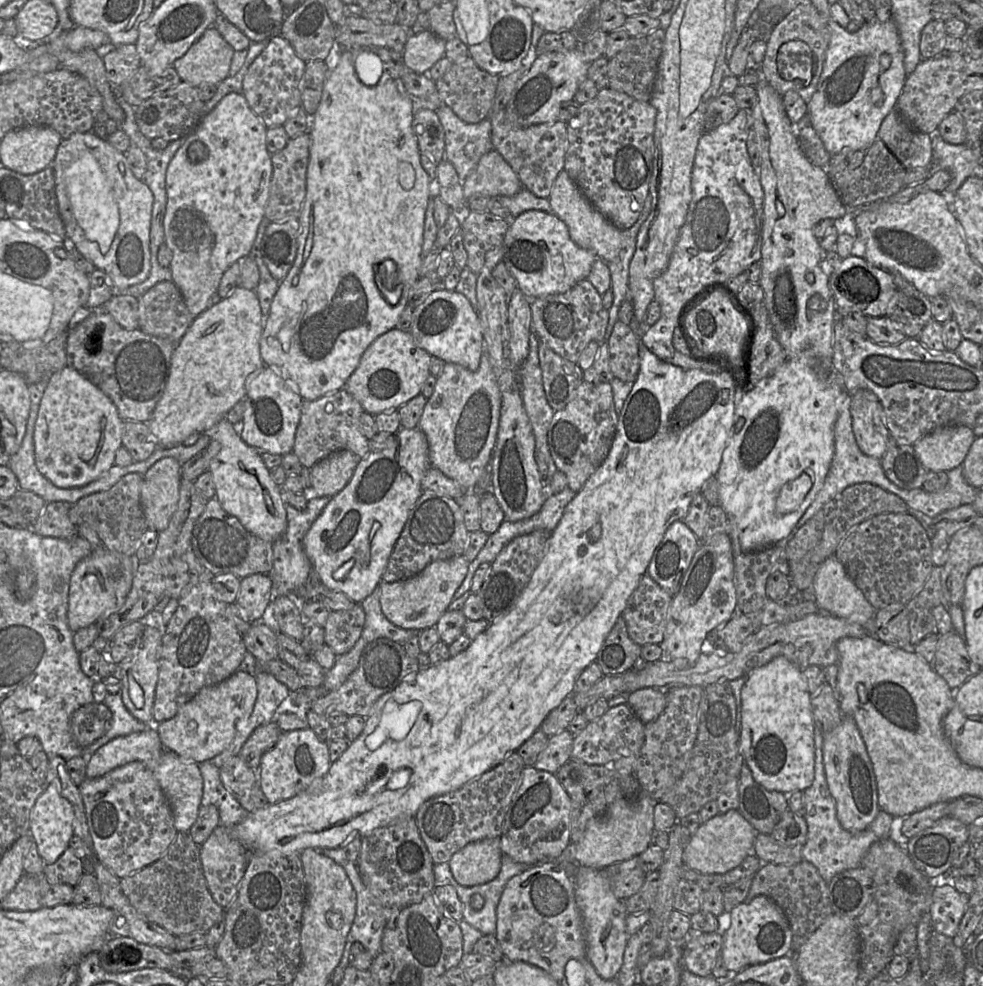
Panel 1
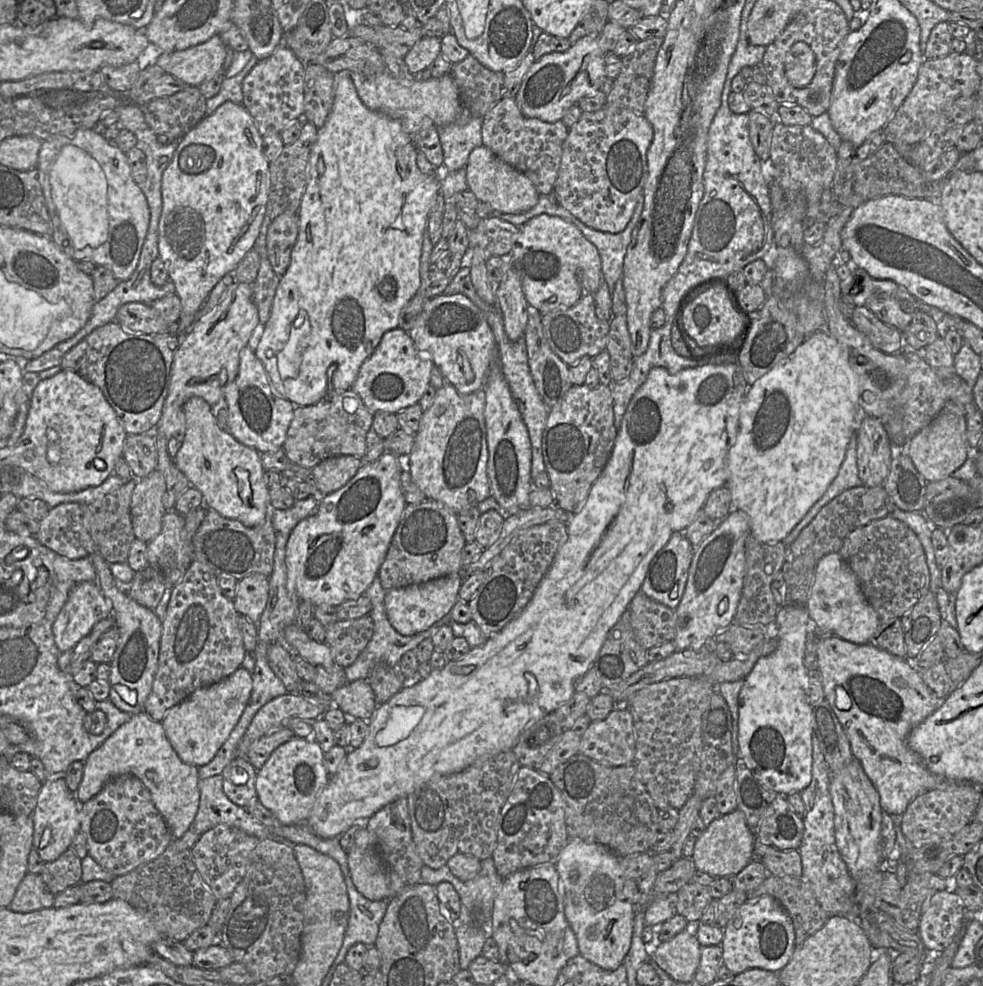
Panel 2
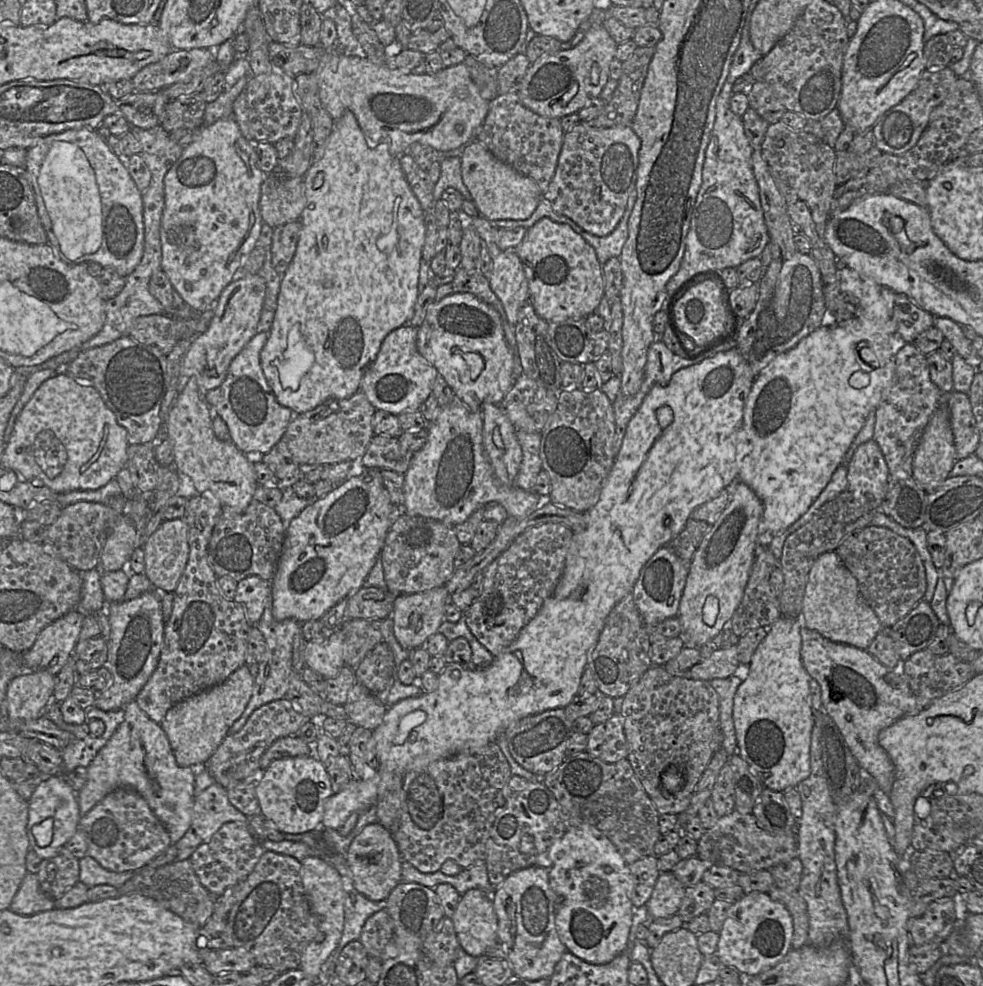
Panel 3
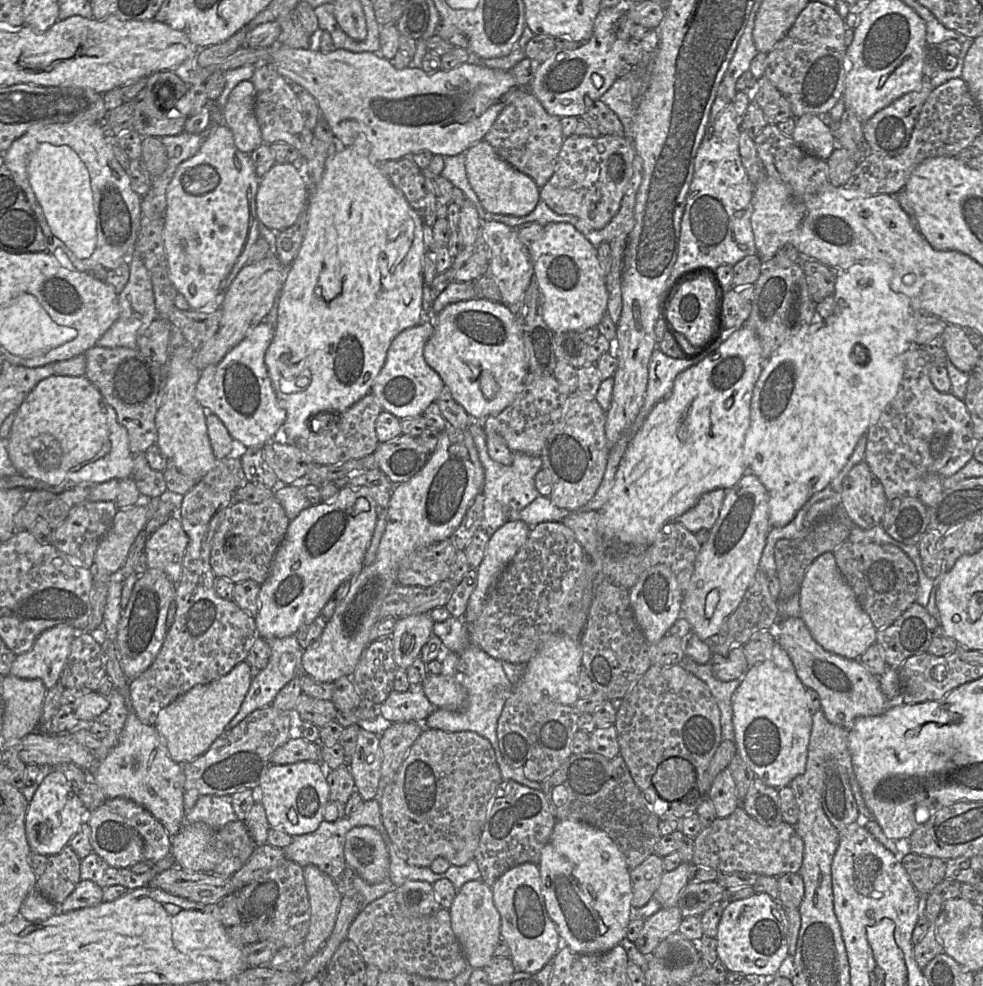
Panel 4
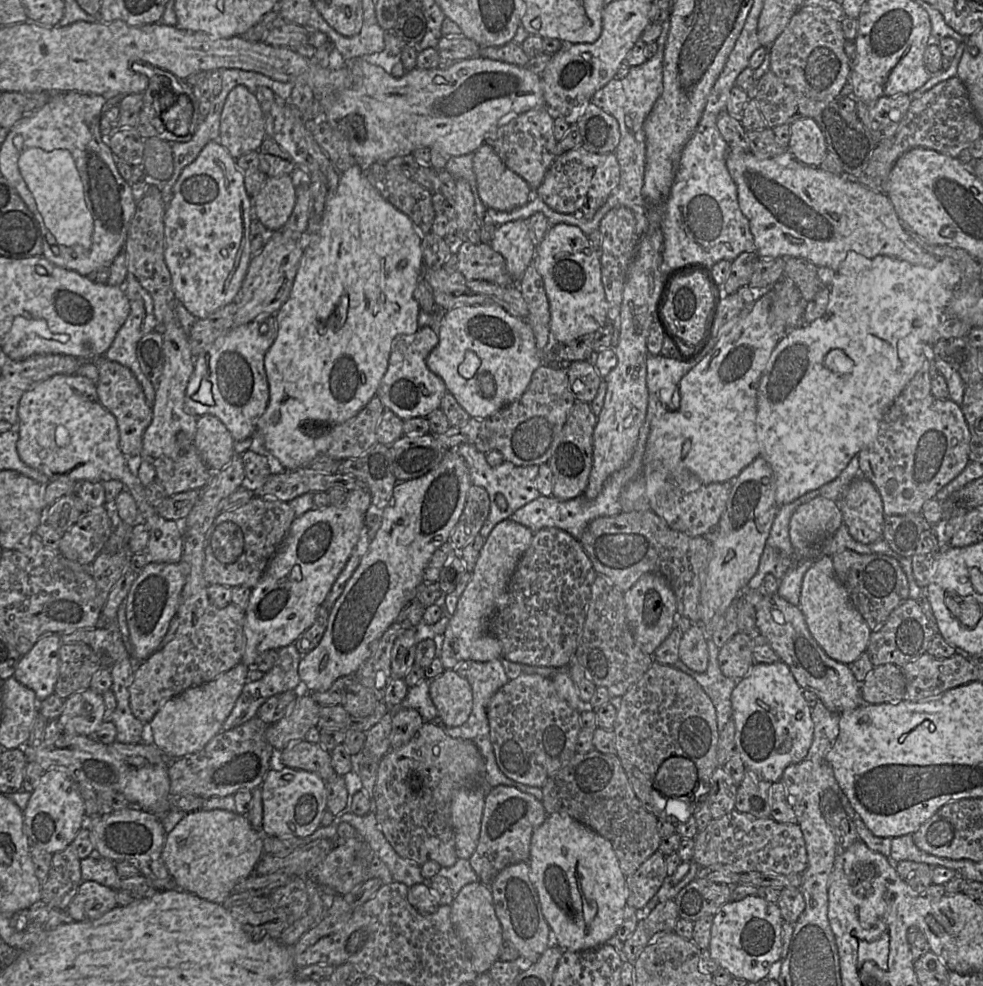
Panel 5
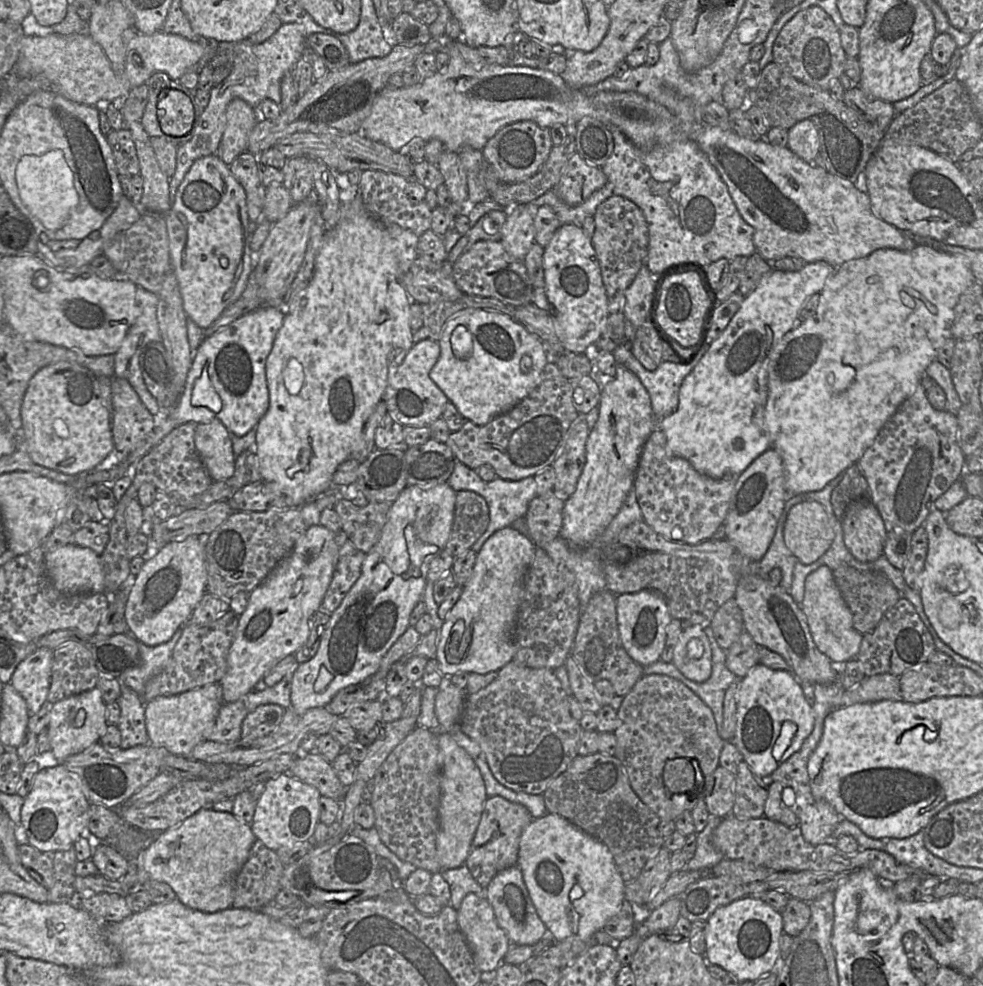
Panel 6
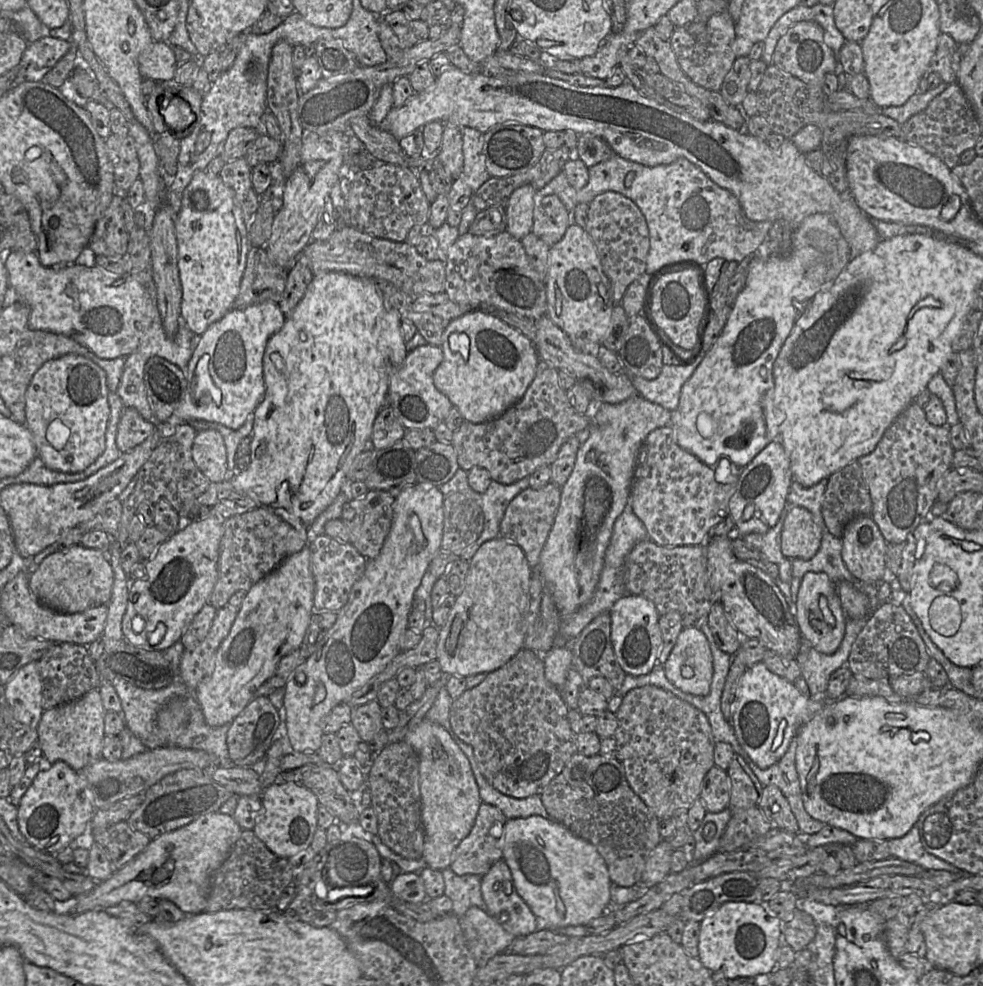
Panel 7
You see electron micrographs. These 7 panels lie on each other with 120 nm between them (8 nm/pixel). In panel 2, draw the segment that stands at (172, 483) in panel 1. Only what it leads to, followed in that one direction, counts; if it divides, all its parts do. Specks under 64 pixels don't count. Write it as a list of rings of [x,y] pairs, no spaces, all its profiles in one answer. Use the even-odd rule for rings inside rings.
[[[157,470],[137,481],[130,506],[137,540],[149,543],[160,533],[162,519],[167,512],[163,505],[165,491],[165,478]]]

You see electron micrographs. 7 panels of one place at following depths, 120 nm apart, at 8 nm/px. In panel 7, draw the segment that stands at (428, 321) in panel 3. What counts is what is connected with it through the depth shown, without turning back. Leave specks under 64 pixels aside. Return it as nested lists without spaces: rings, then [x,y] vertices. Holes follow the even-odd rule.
[[[483,310],[469,311],[454,319],[442,335],[441,348],[444,357],[433,374],[434,385],[466,421],[475,424],[494,420],[519,402],[534,380],[540,360],[529,338],[493,312]],[[454,332],[465,333],[470,338],[467,360],[450,349],[449,337]]]

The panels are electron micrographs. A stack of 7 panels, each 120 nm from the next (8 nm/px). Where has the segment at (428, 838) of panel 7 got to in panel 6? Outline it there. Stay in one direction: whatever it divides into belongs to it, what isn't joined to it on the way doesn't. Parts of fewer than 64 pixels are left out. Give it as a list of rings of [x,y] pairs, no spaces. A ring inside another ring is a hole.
[[[439,733],[437,738],[439,752],[442,755],[439,829],[436,840],[437,858],[442,869],[454,869],[466,862],[488,796],[480,770],[467,751],[457,744],[450,733]]]

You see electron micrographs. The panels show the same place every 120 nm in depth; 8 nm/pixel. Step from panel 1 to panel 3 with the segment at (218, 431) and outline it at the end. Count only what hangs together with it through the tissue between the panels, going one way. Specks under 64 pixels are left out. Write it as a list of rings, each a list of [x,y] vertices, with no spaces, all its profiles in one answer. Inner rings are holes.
[[[190,378],[177,395],[165,425],[165,437],[173,445],[174,469],[187,476],[202,494],[210,491],[223,508],[243,512],[253,500],[258,482],[249,458],[230,441],[219,440],[212,428],[207,402],[201,396],[195,378]]]

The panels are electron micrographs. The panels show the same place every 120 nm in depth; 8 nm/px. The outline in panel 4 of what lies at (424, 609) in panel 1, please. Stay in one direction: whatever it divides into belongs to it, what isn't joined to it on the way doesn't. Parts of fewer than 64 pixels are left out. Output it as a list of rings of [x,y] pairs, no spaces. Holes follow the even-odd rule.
[[[428,613],[397,619],[391,637],[398,668],[407,669],[419,657],[421,648],[432,634],[433,625]]]

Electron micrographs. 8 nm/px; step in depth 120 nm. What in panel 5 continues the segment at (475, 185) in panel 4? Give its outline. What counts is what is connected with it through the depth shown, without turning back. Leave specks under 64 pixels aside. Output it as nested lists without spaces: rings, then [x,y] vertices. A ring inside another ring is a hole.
[[[483,143],[473,157],[478,194],[487,208],[512,211],[525,205],[534,190],[518,174],[505,166],[494,149]]]

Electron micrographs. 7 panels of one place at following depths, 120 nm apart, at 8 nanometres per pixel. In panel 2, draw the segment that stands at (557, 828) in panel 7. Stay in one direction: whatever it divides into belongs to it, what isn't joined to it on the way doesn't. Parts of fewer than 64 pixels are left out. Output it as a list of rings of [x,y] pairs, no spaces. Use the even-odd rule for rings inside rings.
[[[570,838],[555,866],[565,917],[577,937],[580,955],[603,970],[616,970],[630,949],[635,922],[635,906],[624,894],[620,857],[602,844]]]

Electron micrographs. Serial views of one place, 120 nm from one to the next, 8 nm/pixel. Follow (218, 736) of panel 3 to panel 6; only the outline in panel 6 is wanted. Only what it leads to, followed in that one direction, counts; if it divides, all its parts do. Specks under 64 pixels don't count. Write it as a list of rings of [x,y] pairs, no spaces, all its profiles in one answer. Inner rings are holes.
[[[219,682],[175,695],[156,697],[145,706],[145,724],[150,744],[166,748],[174,755],[189,755],[196,745],[208,740],[223,703]]]

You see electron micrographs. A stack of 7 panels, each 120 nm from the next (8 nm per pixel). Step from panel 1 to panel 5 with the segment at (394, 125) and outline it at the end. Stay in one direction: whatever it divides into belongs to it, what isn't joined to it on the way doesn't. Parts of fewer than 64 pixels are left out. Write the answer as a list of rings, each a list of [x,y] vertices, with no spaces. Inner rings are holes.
[[[358,164],[352,165],[344,172],[339,172],[339,183],[335,190],[329,192],[322,216],[322,224],[317,235],[306,237],[303,255],[288,300],[275,314],[278,324],[278,336],[265,354],[264,365],[270,389],[267,409],[258,422],[258,430],[263,436],[267,453],[285,470],[293,471],[306,466],[318,455],[325,455],[332,443],[328,428],[341,424],[354,417],[377,394],[380,382],[388,368],[390,353],[397,336],[412,335],[419,330],[418,317],[420,306],[414,298],[414,291],[422,278],[424,263],[422,258],[423,236],[413,221],[403,212],[386,201],[379,191],[367,180]],[[325,426],[318,430],[315,427]]]

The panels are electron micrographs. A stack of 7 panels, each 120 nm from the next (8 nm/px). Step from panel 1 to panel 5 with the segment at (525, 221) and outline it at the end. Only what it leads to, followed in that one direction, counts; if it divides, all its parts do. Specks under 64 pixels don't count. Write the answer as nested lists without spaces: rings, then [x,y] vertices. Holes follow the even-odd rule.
[[[566,223],[551,225],[536,246],[534,263],[544,283],[550,306],[551,334],[558,344],[567,345],[581,336],[593,335],[607,323],[608,303],[602,284],[600,254],[579,227]]]

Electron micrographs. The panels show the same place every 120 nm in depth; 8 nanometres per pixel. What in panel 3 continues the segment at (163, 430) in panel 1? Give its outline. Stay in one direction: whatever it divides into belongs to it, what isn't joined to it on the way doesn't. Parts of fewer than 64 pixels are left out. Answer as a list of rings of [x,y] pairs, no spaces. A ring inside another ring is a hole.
[[[250,274],[235,279],[223,289],[213,307],[213,317],[208,328],[191,340],[191,345],[180,368],[178,393],[190,378],[195,378],[203,399],[208,391],[218,388],[223,383],[231,361],[258,333],[257,327],[265,293],[265,281],[259,274]]]

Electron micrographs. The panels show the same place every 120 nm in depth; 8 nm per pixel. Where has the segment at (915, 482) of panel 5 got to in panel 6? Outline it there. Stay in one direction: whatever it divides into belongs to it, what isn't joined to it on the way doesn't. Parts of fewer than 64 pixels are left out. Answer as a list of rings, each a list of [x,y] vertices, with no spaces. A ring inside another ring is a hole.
[[[919,382],[915,392],[901,404],[857,464],[866,478],[870,500],[878,509],[886,531],[904,529],[913,532],[924,524],[934,501],[962,477],[965,472],[965,459],[966,456],[958,444],[957,416],[946,410],[934,409]]]

